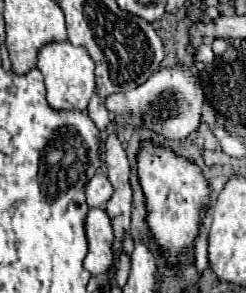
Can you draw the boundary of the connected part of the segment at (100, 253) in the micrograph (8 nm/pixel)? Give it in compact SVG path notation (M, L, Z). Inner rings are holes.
M90 208L86 216L86 236L88 236L88 254L84 258L84 268L92 276L106 274L114 266L114 230L110 218L102 208Z

